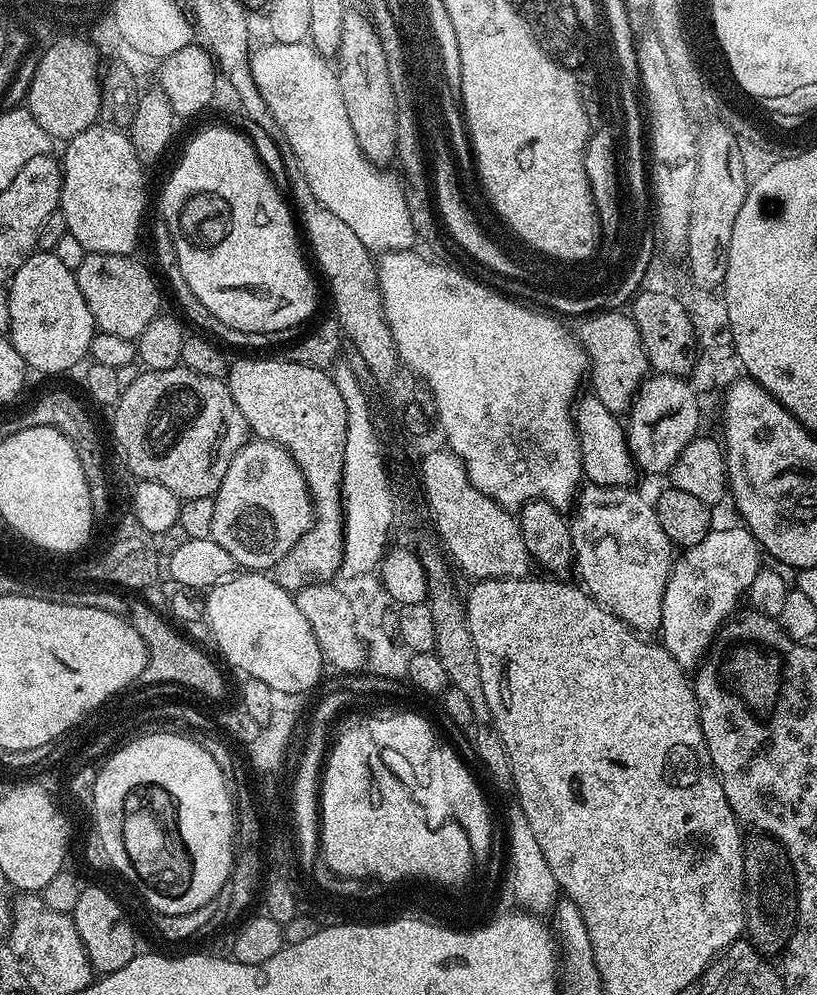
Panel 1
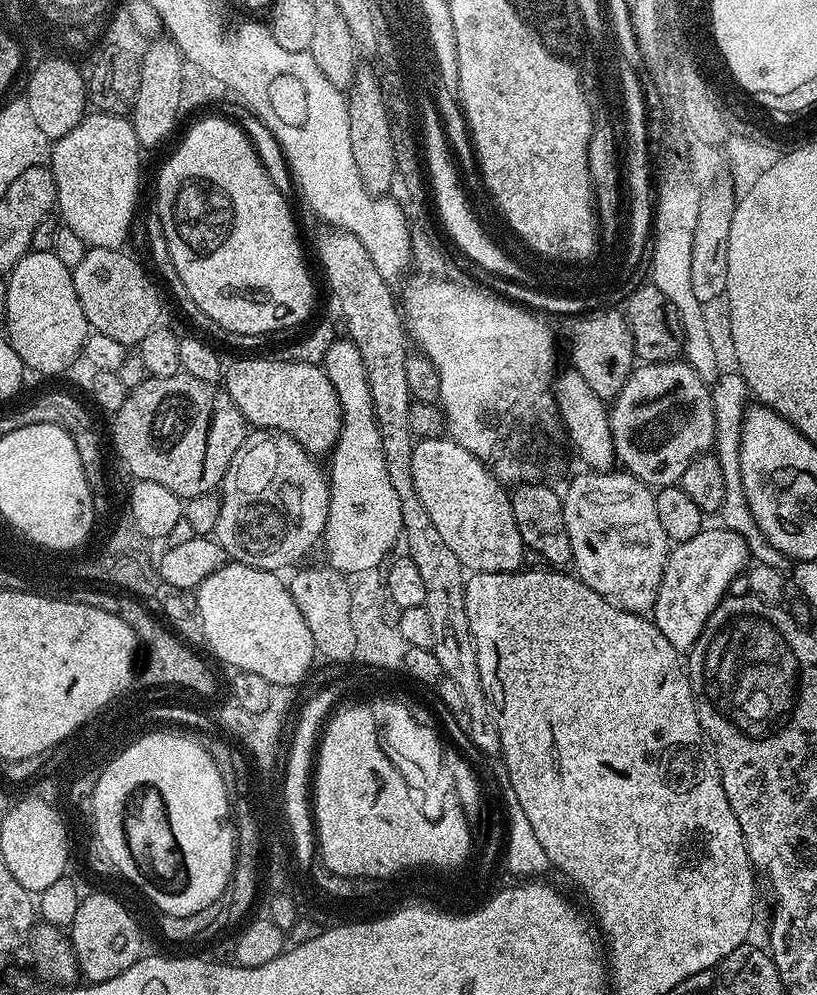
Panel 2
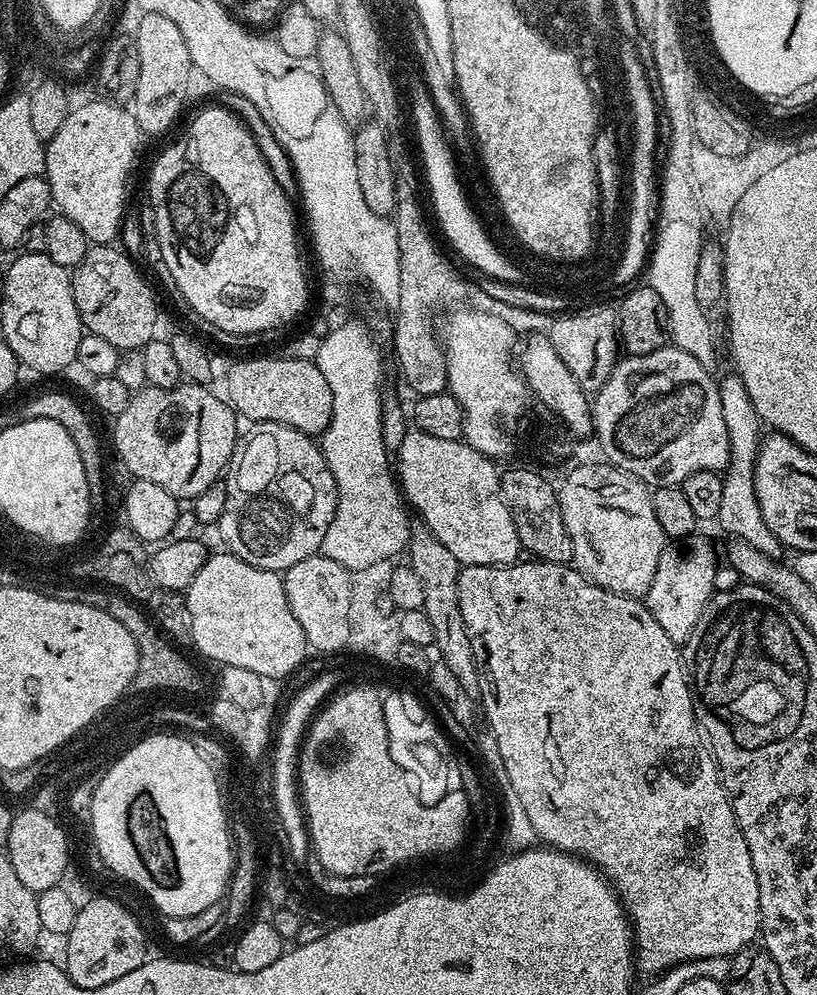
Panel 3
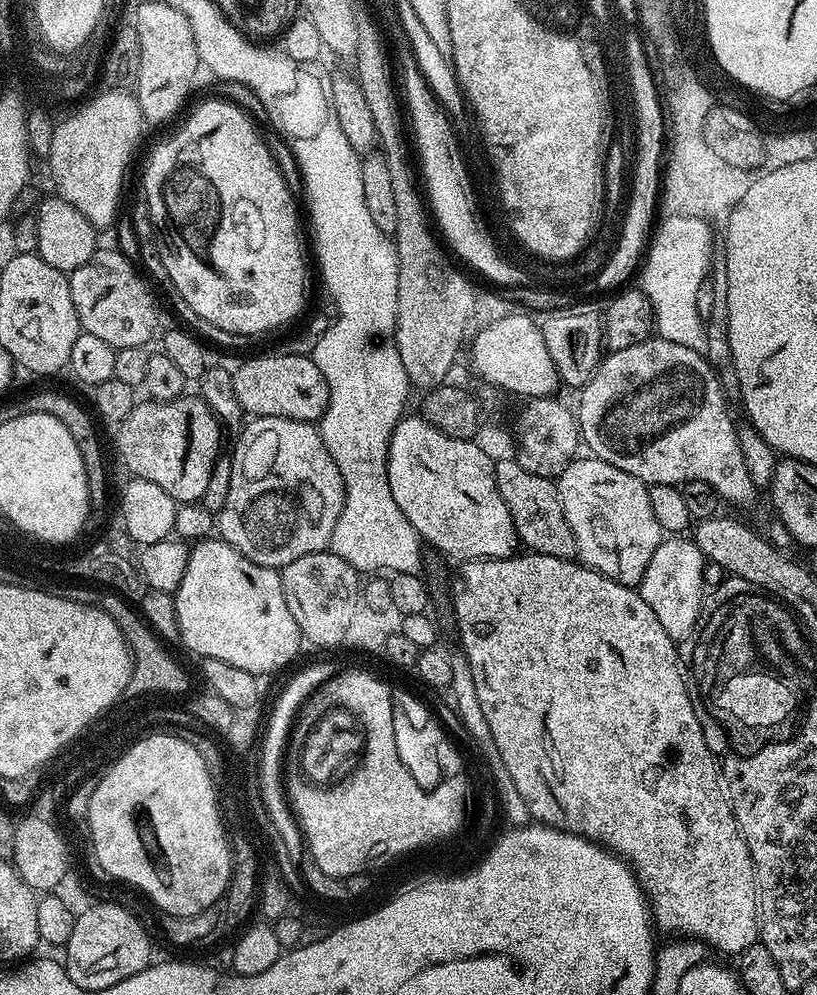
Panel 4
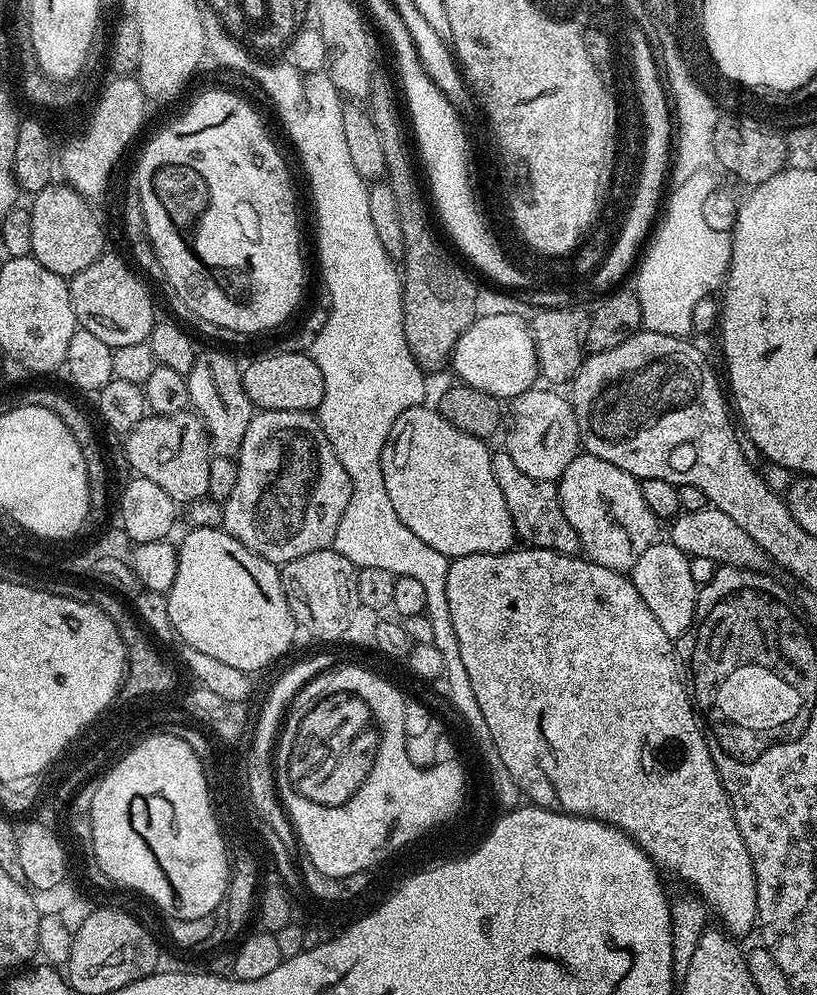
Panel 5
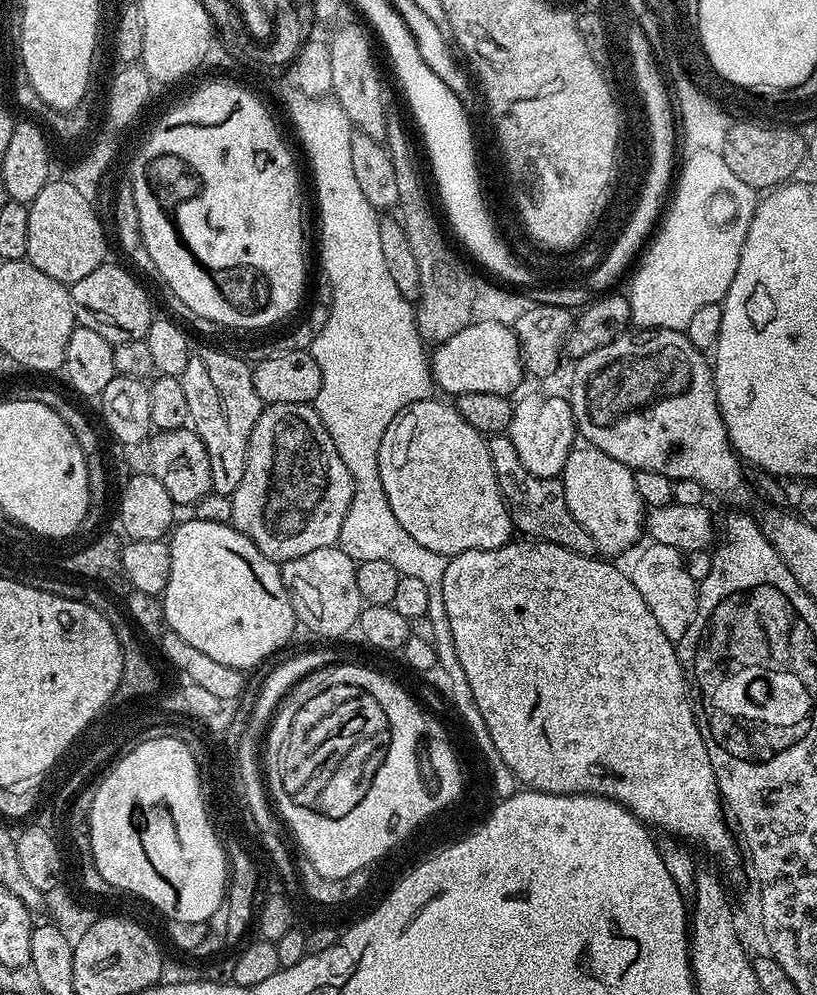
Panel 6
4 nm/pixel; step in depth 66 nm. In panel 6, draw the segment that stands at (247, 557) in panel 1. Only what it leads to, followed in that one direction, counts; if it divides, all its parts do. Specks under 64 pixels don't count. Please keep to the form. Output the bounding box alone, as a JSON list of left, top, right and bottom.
[230,403,351,562]

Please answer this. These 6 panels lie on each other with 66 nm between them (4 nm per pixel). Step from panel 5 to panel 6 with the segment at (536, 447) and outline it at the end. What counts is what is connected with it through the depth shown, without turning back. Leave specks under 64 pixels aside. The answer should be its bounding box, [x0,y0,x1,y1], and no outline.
[507,396,578,477]

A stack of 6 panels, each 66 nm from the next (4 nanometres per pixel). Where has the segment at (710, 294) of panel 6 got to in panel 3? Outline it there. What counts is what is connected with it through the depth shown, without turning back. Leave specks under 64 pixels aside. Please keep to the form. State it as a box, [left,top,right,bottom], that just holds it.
[646,224,716,370]

